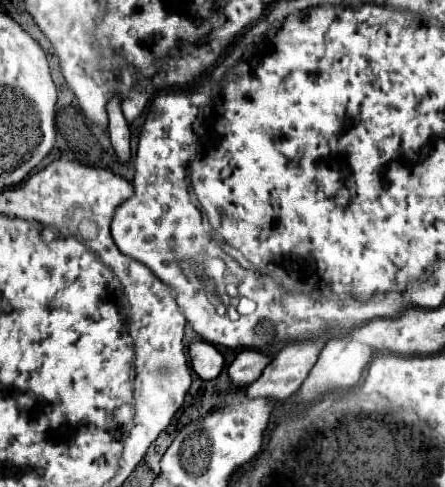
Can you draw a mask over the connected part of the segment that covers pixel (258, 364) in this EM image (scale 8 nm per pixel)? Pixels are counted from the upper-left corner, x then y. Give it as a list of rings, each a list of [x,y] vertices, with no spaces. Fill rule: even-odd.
[[[241,351],[235,361],[229,365],[229,381],[235,389],[247,387],[251,381],[259,377],[259,373],[265,369],[265,365],[271,361],[271,357],[257,353],[257,351]]]

